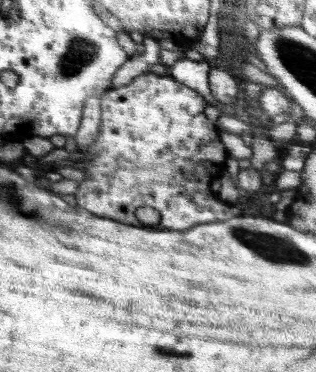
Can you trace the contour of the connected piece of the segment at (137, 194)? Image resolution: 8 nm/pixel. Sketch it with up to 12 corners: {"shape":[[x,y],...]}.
{"shape":[[148,71],[99,99],[78,206],[186,230],[239,217],[209,100]]}

